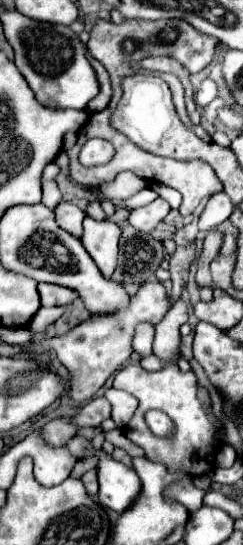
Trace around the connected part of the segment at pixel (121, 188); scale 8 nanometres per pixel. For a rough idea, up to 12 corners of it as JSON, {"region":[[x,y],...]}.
{"region":[[132,173],[104,181],[100,191],[110,201],[132,197],[146,181]]}

